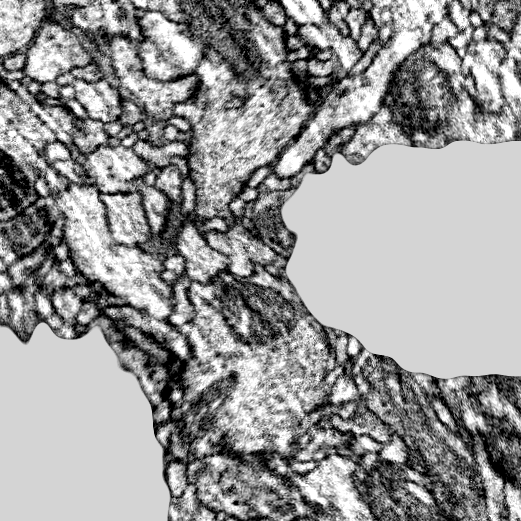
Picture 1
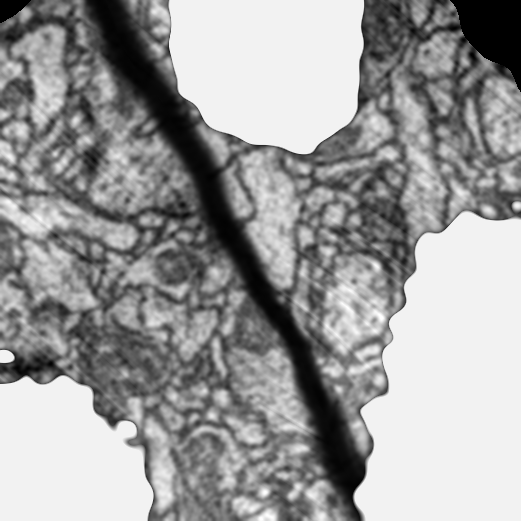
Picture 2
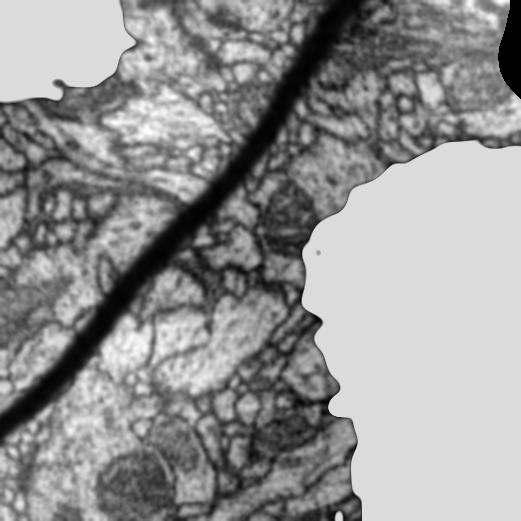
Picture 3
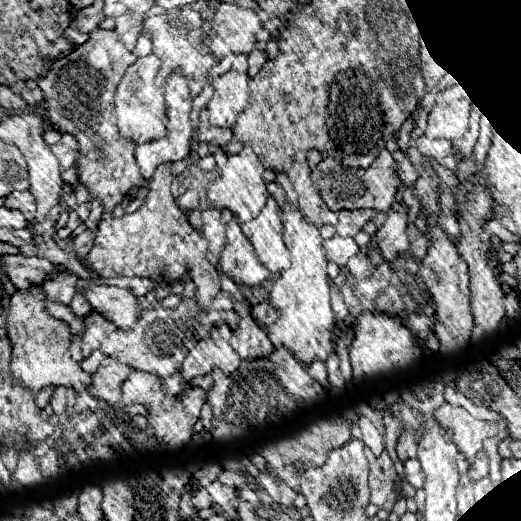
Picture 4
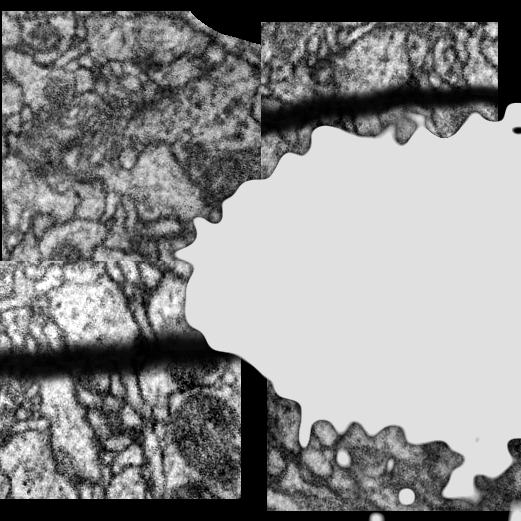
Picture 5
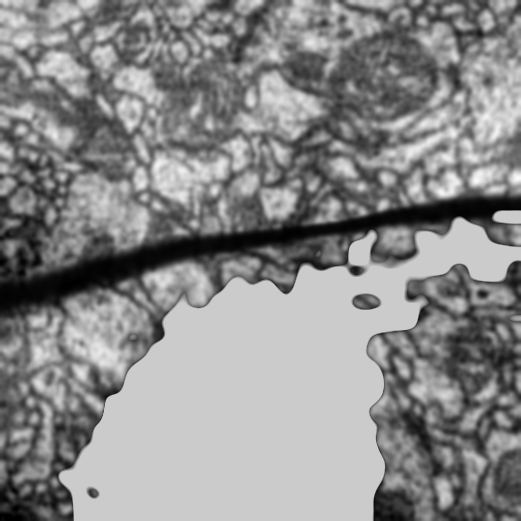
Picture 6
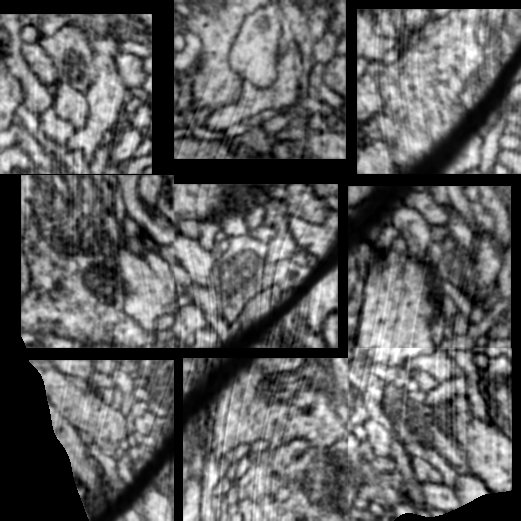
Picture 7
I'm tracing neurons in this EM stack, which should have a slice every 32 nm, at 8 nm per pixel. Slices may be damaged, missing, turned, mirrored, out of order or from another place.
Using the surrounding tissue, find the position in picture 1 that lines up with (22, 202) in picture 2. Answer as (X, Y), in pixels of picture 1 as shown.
(365, 75)

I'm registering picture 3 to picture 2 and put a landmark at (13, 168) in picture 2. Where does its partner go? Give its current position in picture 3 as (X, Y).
(27, 157)

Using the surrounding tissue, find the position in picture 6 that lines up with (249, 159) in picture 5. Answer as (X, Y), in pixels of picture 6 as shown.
(370, 50)

